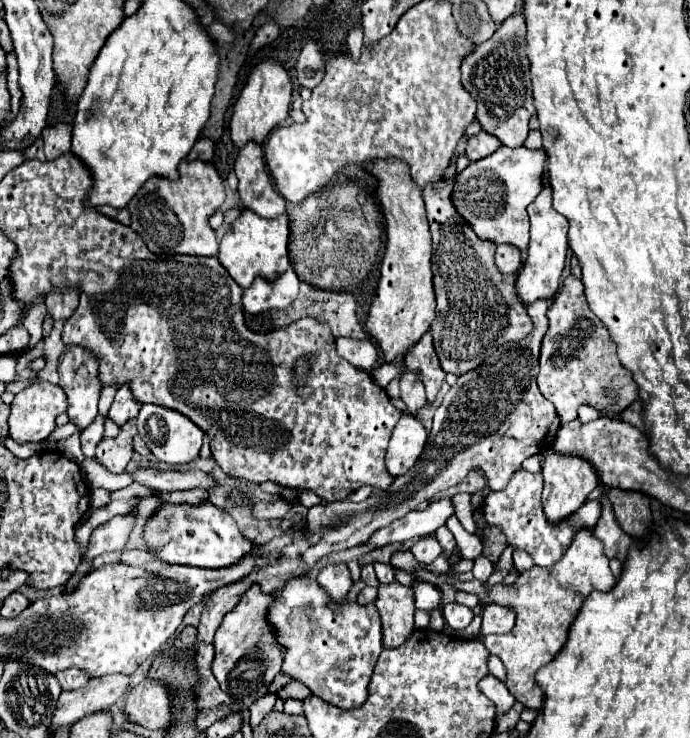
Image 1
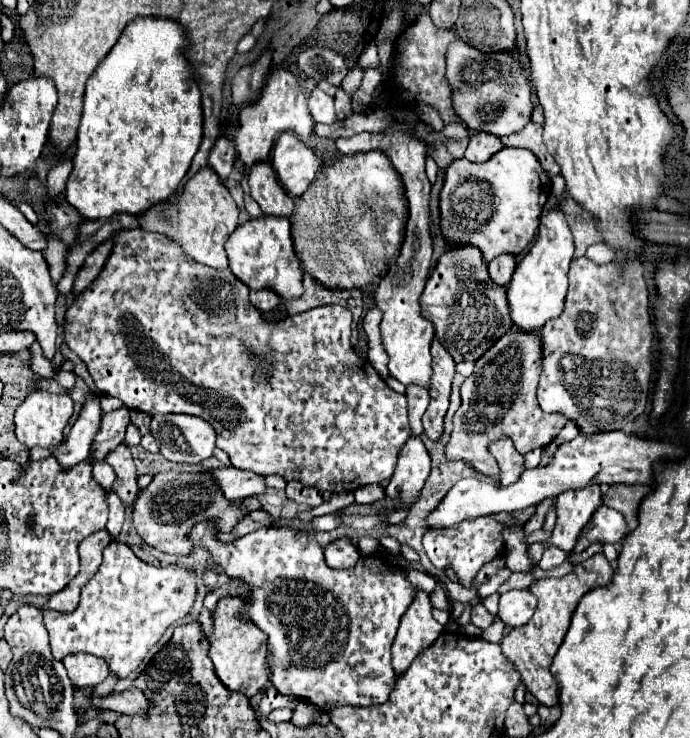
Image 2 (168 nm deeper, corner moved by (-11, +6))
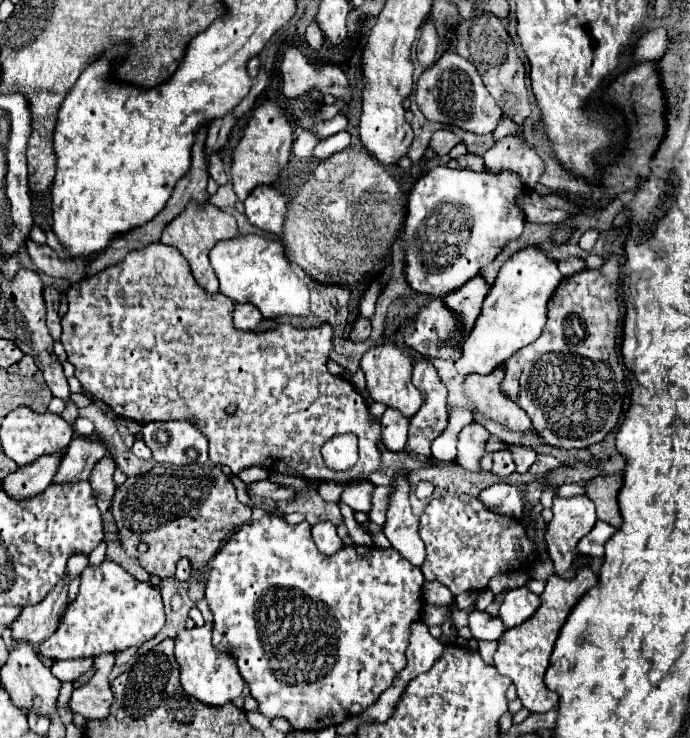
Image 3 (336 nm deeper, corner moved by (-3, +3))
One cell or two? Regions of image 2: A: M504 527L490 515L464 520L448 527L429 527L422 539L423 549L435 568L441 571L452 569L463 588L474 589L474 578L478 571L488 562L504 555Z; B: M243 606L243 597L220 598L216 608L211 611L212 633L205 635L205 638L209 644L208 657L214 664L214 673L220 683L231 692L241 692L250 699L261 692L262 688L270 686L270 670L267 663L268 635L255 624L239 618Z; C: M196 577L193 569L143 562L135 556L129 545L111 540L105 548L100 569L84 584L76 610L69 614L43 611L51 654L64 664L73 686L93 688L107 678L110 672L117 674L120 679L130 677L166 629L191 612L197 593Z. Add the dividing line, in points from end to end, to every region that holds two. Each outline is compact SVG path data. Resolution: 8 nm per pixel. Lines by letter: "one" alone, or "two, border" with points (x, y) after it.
A: one
B: one
C: two, border (61, 661), (66, 655), (71, 653), (90, 653), (102, 658), (111, 671)

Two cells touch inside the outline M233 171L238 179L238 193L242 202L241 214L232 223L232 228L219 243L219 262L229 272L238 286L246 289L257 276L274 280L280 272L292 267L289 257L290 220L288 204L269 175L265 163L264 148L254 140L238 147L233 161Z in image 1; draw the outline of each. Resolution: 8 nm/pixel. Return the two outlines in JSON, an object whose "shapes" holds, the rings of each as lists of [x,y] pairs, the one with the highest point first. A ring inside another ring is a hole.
{"shapes":[[[[254,140],[238,147],[233,161],[233,171],[238,179],[238,193],[245,209],[263,218],[272,219],[288,212],[288,204],[269,175],[264,148]]],[[[242,207],[241,214],[219,243],[219,262],[238,286],[246,289],[257,276],[274,280],[280,272],[292,267],[289,257],[290,220],[288,212],[278,218],[267,219]]]]}

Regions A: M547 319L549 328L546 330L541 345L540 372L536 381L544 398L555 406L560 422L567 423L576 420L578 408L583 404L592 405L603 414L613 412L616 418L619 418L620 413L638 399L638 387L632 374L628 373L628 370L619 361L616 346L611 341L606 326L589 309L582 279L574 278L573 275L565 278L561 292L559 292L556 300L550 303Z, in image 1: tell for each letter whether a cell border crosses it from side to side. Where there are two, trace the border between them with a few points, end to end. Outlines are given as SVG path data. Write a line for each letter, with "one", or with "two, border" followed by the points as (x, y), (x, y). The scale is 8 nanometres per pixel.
A: one

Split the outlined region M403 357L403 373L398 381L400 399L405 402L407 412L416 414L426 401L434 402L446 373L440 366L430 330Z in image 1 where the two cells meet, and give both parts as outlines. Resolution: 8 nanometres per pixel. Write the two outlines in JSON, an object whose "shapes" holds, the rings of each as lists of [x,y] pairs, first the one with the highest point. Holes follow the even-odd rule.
{"shapes":[[[[426,330],[420,341],[403,355],[404,367],[418,373],[426,391],[426,401],[434,402],[439,390],[445,382],[446,373],[442,370],[433,345],[433,336]]],[[[403,369],[400,379],[400,399],[405,402],[407,412],[416,414],[426,403],[426,391],[418,373]]]]}

